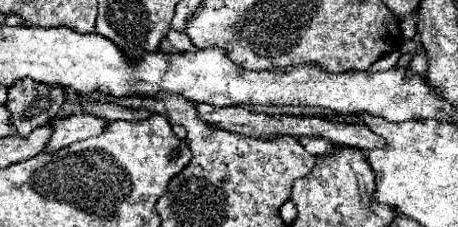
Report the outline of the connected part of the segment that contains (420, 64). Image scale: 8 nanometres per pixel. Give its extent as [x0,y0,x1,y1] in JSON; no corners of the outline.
[407,54,427,76]

